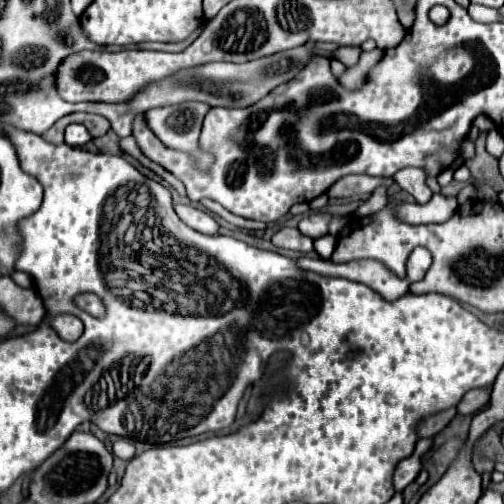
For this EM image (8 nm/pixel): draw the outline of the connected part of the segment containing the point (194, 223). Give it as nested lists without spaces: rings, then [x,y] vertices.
[[[175,205],[175,213],[181,217],[181,221],[185,221],[189,227],[193,227],[199,233],[215,235],[217,229],[219,229],[217,221],[209,213],[201,211],[193,205]]]

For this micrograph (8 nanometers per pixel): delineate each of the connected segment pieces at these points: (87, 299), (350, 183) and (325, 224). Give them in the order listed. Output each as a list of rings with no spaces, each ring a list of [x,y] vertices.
[[[81,293],[81,295],[77,295],[77,297],[75,297],[75,305],[77,305],[79,309],[87,311],[87,313],[93,315],[93,317],[101,317],[101,315],[105,313],[103,303],[101,303],[99,297],[95,297],[93,293]]]
[[[347,175],[341,177],[339,181],[335,181],[327,195],[329,197],[351,197],[351,195],[363,195],[363,193],[371,193],[377,187],[379,179],[371,177],[371,175]]]
[[[311,213],[307,217],[303,217],[299,221],[299,231],[311,239],[317,239],[317,237],[323,237],[327,235],[329,231],[329,223],[331,223],[331,213]]]

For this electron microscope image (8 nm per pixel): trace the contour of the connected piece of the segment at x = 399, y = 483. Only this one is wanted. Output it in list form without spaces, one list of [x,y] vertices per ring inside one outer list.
[[[419,449],[411,457],[399,461],[399,465],[395,469],[395,477],[393,477],[397,491],[403,491],[419,475],[419,471],[421,471],[421,457],[423,457],[423,451]]]

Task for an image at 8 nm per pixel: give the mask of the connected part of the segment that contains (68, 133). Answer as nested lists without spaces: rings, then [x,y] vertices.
[[[67,125],[65,127],[65,143],[73,147],[81,147],[87,141],[91,141],[91,135],[87,135],[87,129],[83,125]]]

